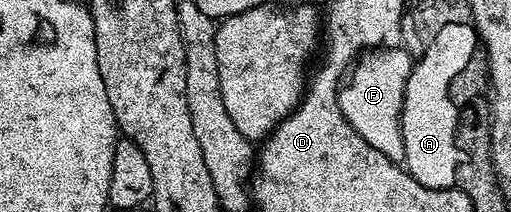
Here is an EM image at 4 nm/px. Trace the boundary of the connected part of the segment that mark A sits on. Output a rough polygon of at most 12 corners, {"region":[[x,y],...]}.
{"region":[[445,25],[404,89],[404,164],[425,188],[454,186],[450,83],[479,46]]}

